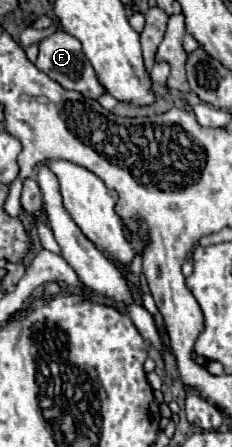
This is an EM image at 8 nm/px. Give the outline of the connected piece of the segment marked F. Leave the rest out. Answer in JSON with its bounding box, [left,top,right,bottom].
[36,31,104,99]

